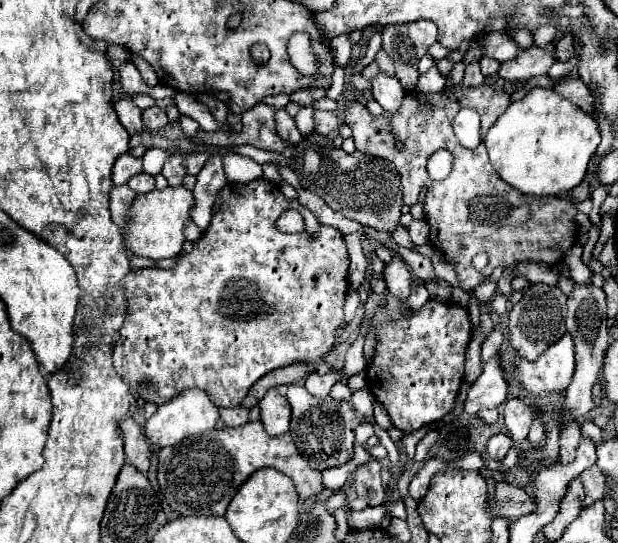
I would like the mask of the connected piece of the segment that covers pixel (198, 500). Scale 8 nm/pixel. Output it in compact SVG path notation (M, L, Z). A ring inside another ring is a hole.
M248 421L246 425L240 425L236 429L212 429L208 433L202 435L192 435L188 439L184 439L178 445L172 447L162 447L158 453L158 485L160 491L164 495L164 501L178 513L178 515L224 515L232 497L236 495L236 491L240 489L240 485L260 467L274 467L278 471L282 471L284 475L288 475L300 497L314 497L318 493L324 491L322 485L322 473L312 469L308 465L308 461L300 455L300 451L296 449L290 433L272 437L266 433L266 429L262 427L262 421Z

